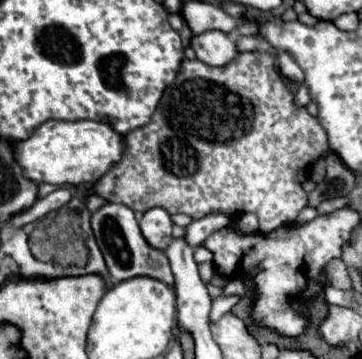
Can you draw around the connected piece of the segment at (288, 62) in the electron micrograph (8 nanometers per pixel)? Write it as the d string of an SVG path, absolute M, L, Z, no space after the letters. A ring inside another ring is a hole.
M281 51L281 53L279 53L279 69L281 69L281 73L283 73L285 77L289 77L289 79L293 79L293 81L297 81L297 83L303 81L303 71L301 71L301 67L297 65L295 57L293 57L291 53L287 53L287 51Z

